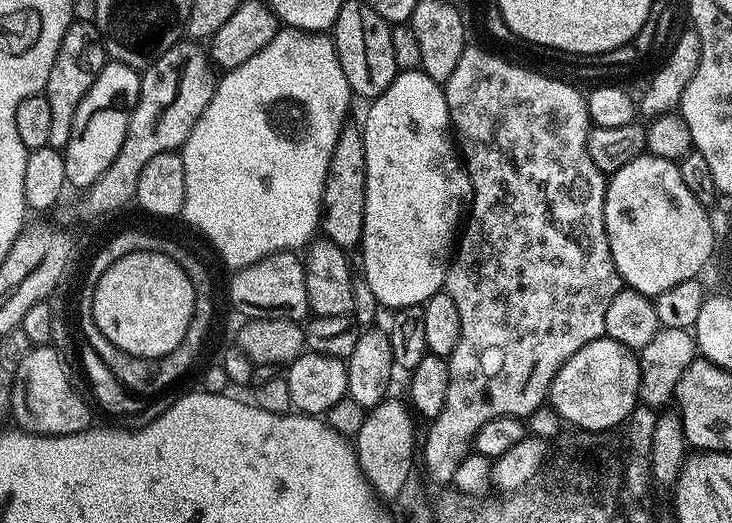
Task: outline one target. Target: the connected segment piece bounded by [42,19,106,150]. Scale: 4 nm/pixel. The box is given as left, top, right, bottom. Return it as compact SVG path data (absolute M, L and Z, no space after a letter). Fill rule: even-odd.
M77 19L66 30L62 38L62 46L58 46L58 58L54 58L54 66L50 69L50 78L46 82L42 95L50 102L50 142L49 148L63 150L70 142L70 130L74 126L74 114L78 114L78 102L86 98L86 90L94 86L94 78L104 69L106 63L106 53L104 44L100 40L100 31L97 30L95 23L91 19Z

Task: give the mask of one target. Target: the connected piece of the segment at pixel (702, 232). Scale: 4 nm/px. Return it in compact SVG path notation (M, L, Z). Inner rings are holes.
M642 154L634 158L634 162L626 162L622 170L607 177L604 221L610 254L614 258L614 266L621 281L649 298L662 294L662 290L670 290L670 286L678 286L678 282L697 279L714 245L709 209L701 206L698 198L694 198L694 194L686 190L679 163L651 154Z

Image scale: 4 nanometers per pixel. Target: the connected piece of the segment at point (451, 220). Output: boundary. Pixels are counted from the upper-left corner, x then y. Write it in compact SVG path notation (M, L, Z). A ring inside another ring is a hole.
M419 70L400 72L387 90L367 107L368 113L362 123L366 146L366 214L358 245L358 252L364 255L362 277L378 304L385 309L399 310L415 304L422 306L435 292L444 288L458 229L472 195L472 183L454 143L443 87L434 82L434 78Z

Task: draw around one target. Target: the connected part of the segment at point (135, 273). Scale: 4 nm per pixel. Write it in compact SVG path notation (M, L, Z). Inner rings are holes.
M131 252L118 258L118 262L111 264L98 279L93 291L92 317L98 330L102 330L102 334L106 334L106 338L110 338L114 346L118 346L118 350L126 350L126 354L156 362L174 351L185 338L190 318L194 314L195 301L194 286L182 266L178 266L178 262L163 256L161 252Z

